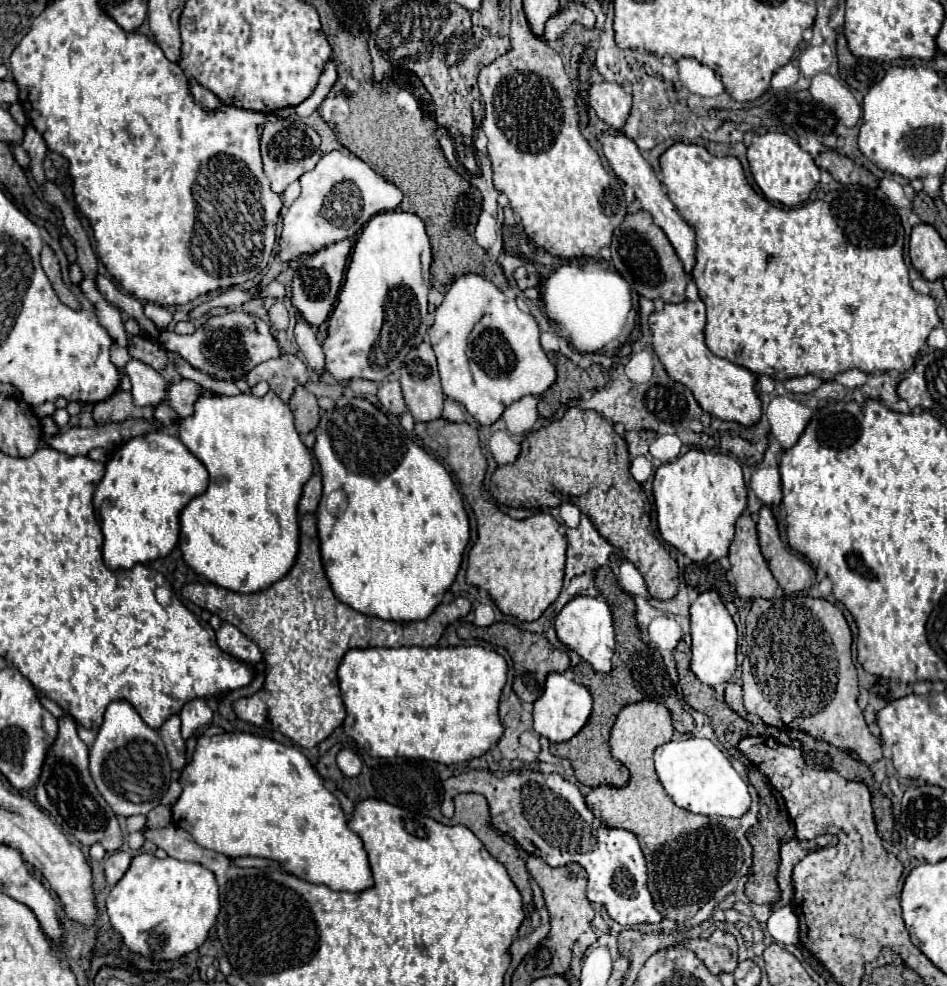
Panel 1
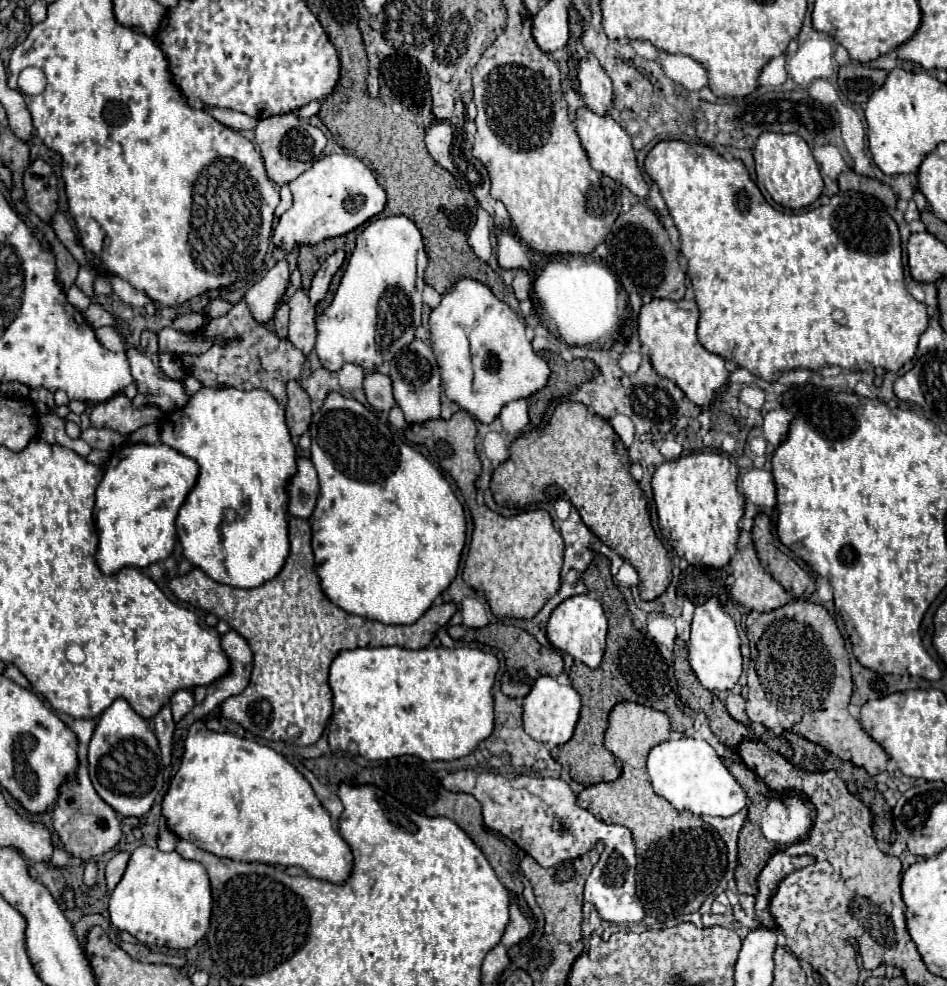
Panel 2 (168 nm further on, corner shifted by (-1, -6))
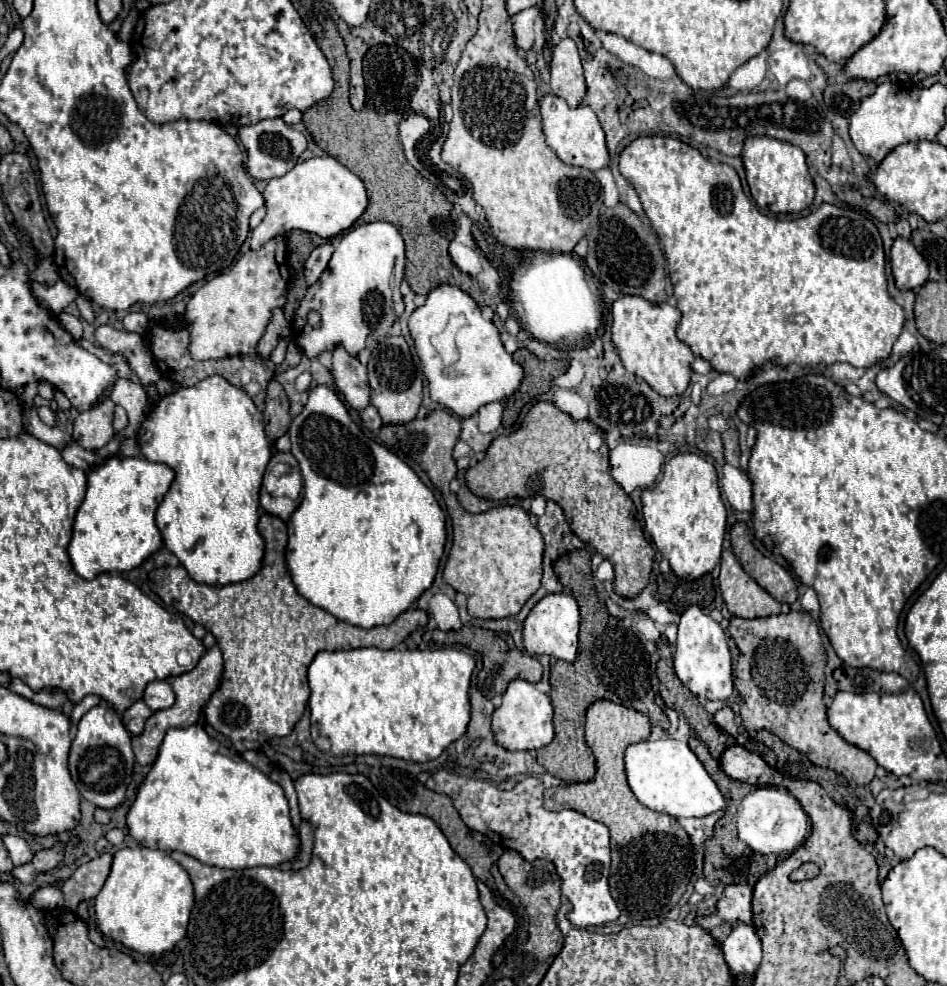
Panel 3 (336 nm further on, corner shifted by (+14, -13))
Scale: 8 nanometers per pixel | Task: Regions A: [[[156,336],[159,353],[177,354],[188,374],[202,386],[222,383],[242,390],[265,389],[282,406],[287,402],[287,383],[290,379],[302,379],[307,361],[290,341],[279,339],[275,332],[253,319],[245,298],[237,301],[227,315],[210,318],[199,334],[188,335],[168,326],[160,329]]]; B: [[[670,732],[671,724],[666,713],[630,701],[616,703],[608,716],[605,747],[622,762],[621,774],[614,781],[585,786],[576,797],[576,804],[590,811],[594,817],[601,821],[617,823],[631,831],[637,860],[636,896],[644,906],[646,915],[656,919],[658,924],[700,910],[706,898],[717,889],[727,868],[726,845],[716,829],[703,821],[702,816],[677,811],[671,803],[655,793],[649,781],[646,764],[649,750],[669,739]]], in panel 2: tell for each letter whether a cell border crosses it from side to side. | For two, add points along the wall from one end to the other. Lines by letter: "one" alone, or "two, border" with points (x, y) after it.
A: two, border (198, 335), (212, 342), (206, 349), (199, 353), (181, 351), (177, 354)
B: one

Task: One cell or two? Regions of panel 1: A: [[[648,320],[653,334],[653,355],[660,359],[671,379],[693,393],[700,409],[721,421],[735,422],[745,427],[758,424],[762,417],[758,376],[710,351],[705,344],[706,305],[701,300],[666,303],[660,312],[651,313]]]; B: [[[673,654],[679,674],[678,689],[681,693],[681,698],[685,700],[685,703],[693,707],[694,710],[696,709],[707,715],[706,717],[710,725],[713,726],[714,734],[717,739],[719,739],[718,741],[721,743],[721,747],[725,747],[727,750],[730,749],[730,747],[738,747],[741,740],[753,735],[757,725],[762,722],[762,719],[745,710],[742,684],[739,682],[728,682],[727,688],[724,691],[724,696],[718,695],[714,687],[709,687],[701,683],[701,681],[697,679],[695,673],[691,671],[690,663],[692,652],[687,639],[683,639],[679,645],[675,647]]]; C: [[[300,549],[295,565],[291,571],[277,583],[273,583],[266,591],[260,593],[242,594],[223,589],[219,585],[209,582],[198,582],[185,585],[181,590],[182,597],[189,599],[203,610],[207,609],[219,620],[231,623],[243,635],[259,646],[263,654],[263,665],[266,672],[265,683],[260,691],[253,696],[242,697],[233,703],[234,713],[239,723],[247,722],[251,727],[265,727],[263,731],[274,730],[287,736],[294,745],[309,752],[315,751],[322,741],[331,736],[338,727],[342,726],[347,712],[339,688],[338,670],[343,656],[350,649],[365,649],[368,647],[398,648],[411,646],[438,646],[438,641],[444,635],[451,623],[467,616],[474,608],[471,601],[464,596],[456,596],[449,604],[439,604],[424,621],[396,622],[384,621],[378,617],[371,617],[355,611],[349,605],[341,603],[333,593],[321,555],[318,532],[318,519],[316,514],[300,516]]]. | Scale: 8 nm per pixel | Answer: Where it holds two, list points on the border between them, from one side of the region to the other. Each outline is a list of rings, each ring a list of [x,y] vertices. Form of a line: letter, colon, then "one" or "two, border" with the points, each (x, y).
A: one
B: two, border (723, 696), (723, 699), (754, 729)
C: one

